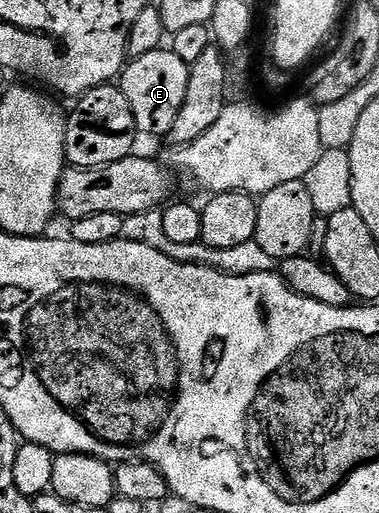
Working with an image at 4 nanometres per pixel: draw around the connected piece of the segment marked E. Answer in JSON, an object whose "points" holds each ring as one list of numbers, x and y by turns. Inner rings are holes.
{"points":[[168,47,150,51,150,55,131,58,125,64,118,78,118,88,126,95,130,111,134,111,134,123,141,134,153,133,163,138,174,127,178,111,182,111,182,103,186,103,189,68]]}

